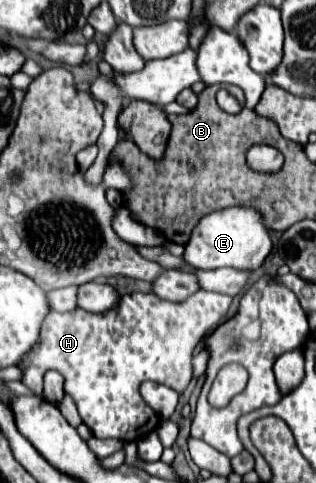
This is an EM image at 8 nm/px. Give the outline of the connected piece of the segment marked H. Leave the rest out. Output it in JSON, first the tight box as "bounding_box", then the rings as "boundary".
{"bounding_box":[20,291,232,441],"boundary":[[[212,291],[194,293],[188,301],[182,303],[160,299],[154,293],[130,293],[120,299],[120,309],[116,309],[116,313],[94,315],[84,309],[66,313],[52,311],[44,319],[36,349],[32,349],[32,353],[28,353],[28,357],[24,357],[24,361],[20,363],[20,369],[24,373],[22,383],[28,385],[37,396],[43,397],[44,374],[48,369],[56,369],[64,375],[64,391],[74,397],[78,413],[82,421],[92,429],[94,437],[138,441],[144,431],[156,429],[160,423],[160,415],[142,399],[140,385],[144,381],[154,381],[182,393],[192,379],[192,353],[196,345],[202,341],[208,329],[214,329],[224,321],[230,303],[232,297]]]}

